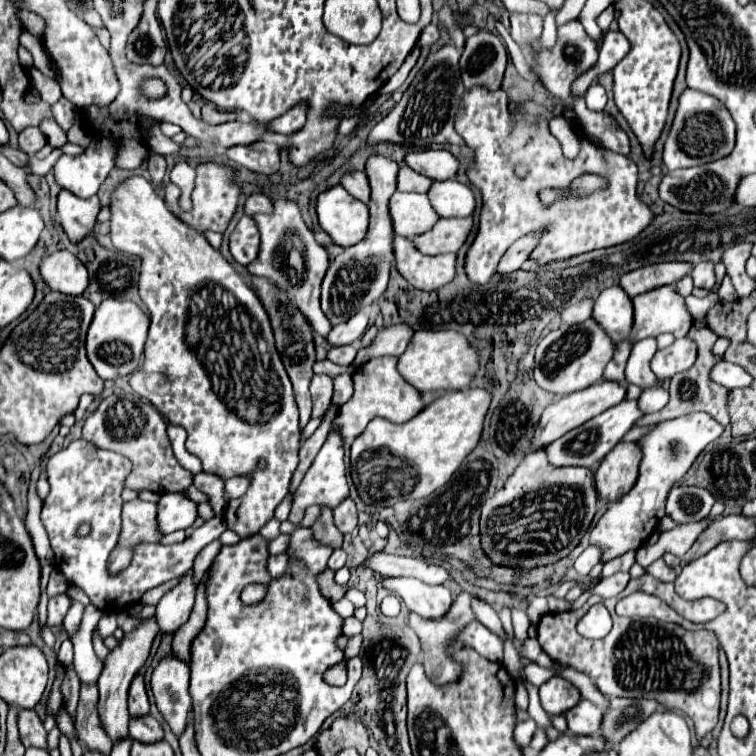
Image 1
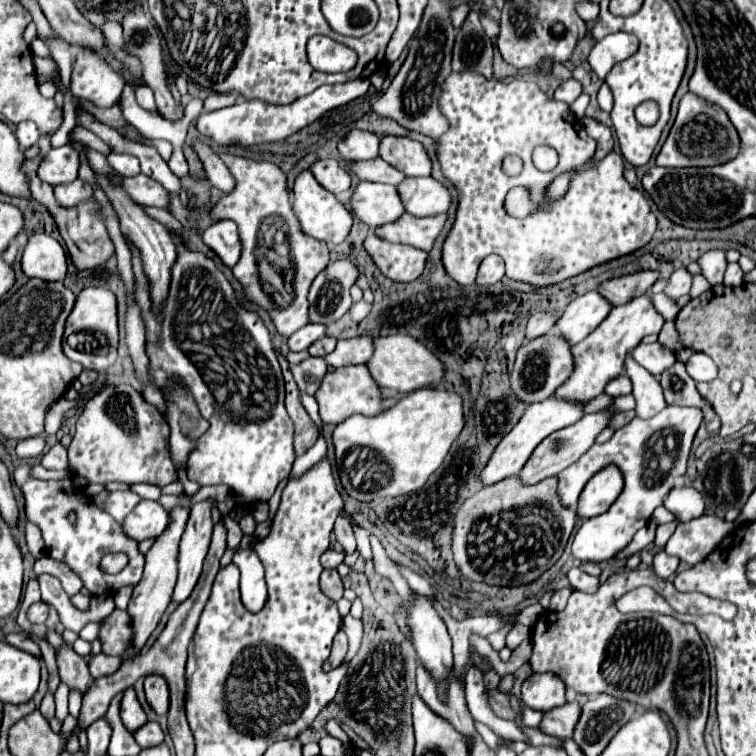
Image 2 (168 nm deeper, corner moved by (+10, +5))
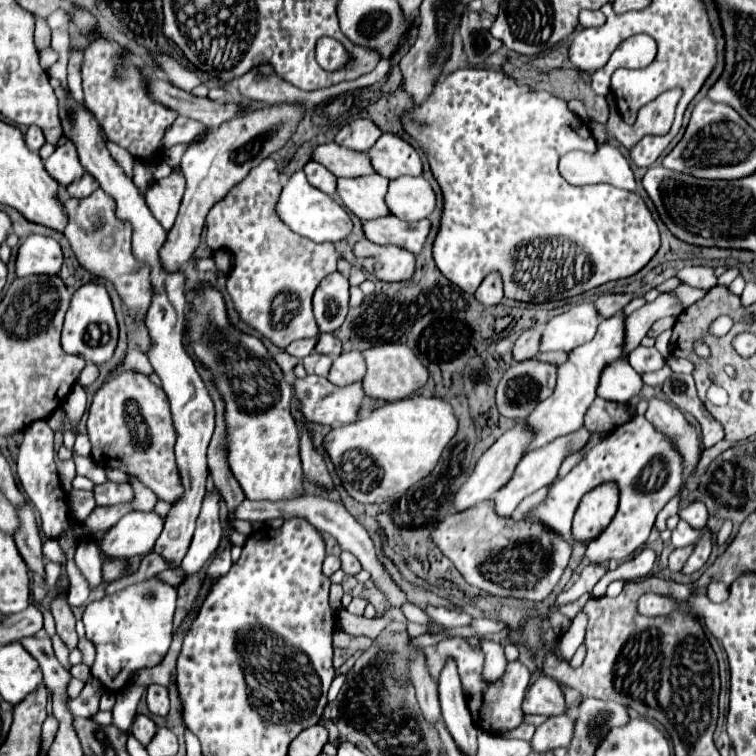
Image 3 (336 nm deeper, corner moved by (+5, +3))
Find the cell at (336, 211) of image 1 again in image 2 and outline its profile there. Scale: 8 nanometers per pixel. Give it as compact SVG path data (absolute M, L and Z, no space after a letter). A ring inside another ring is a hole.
M300 171L296 181L294 181L294 203L292 203L292 211L300 223L300 231L304 231L304 235L314 237L318 241L326 241L332 245L338 245L346 239L346 235L350 233L352 227L352 213L324 187L320 187L320 183L316 183L316 179L312 177L310 171Z

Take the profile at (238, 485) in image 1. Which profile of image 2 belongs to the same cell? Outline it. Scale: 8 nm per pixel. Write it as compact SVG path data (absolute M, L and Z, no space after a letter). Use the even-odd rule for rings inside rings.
M200 501L192 507L186 531L180 541L180 557L178 557L178 583L174 587L174 601L182 603L190 597L200 573L202 561L208 553L212 539L214 523L212 522L212 503Z

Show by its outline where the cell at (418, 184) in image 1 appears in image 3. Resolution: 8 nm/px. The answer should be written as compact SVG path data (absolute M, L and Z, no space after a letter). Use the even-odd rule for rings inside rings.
M337 143L319 145L313 153L313 159L329 167L329 171L335 177L363 177L363 175L375 173L367 153L357 153L357 151L339 147Z

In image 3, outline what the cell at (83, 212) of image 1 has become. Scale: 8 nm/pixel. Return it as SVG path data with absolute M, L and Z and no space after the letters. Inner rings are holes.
M85 173L79 181L73 181L69 187L67 187L67 193L69 193L69 197L77 197L77 199L83 199L83 197L89 197L93 191L97 191L99 189L99 185L97 185L97 181L89 175L89 173Z

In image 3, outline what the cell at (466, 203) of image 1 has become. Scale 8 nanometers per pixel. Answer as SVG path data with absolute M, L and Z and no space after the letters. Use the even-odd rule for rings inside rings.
M399 177L389 181L385 201L389 201L393 215L409 223L429 217L437 205L435 191L423 177Z

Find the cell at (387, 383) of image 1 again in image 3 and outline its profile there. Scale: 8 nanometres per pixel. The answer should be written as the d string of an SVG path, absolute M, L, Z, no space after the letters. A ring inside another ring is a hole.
M307 375L305 379L299 379L293 383L297 389L297 397L301 401L301 413L305 415L307 421L315 421L315 423L323 423L323 425L345 425L345 423L353 423L359 419L359 411L361 411L361 403L365 399L361 381L351 383L347 387L337 387L333 385L329 379L325 377L317 377L317 375Z

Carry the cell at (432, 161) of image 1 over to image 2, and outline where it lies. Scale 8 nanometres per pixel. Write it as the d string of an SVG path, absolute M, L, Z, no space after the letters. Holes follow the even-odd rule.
M382 137L378 155L392 165L394 169L402 171L408 177L428 177L430 175L430 159L422 147L422 143L412 141L408 137Z

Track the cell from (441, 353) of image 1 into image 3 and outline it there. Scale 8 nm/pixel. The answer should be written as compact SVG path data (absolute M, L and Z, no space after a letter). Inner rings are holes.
M385 343L385 345L375 345L367 351L363 351L365 363L367 363L367 373L363 377L363 389L367 397L373 399L385 399L385 401L397 401L405 399L417 389L425 387L429 379L427 367L417 359L417 355L401 343Z

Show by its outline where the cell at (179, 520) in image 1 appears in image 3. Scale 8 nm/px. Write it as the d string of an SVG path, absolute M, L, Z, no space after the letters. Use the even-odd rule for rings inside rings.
M131 511L107 531L101 551L111 557L135 557L153 551L163 529L163 519L155 511Z

